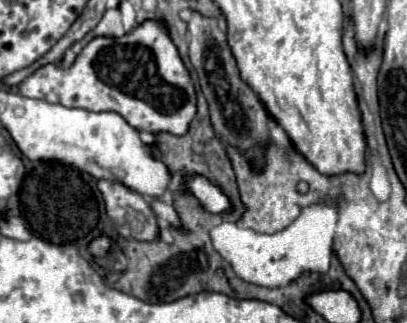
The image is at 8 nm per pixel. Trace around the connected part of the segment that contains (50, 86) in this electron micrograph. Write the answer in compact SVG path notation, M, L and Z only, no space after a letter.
M152 19L144 21L142 25L138 25L122 37L94 37L94 41L90 41L82 49L82 53L70 67L64 67L62 61L38 67L30 77L26 77L18 85L18 93L24 97L60 103L64 107L82 107L88 111L116 111L134 129L148 133L166 131L174 135L186 135L192 119L196 117L196 89L190 71L184 65L170 35Z

